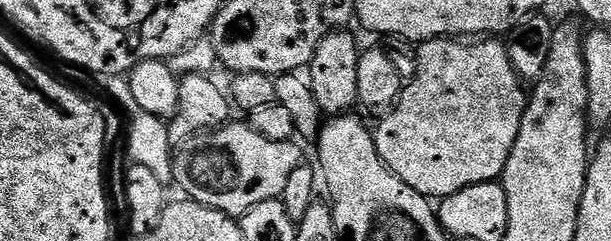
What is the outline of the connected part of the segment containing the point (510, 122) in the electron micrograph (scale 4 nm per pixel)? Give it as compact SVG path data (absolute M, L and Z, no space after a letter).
M438 37L432 41L424 41L418 46L419 54L415 57L415 82L404 84L403 92L399 94L399 100L395 102L393 111L388 112L383 122L379 126L374 126L375 146L379 152L379 158L387 164L387 168L393 170L402 181L409 183L409 187L413 187L413 191L417 191L428 199L442 199L453 195L457 191L465 191L465 187L473 187L474 185L486 185L495 183L502 178L505 171L505 163L509 159L509 155L513 151L513 143L517 143L517 131L521 131L521 119L527 110L529 100L528 94L525 92L524 82L519 80L515 74L513 63L509 59L509 51L504 42L499 39L479 39L475 45L462 45L464 42L459 39L449 37Z

